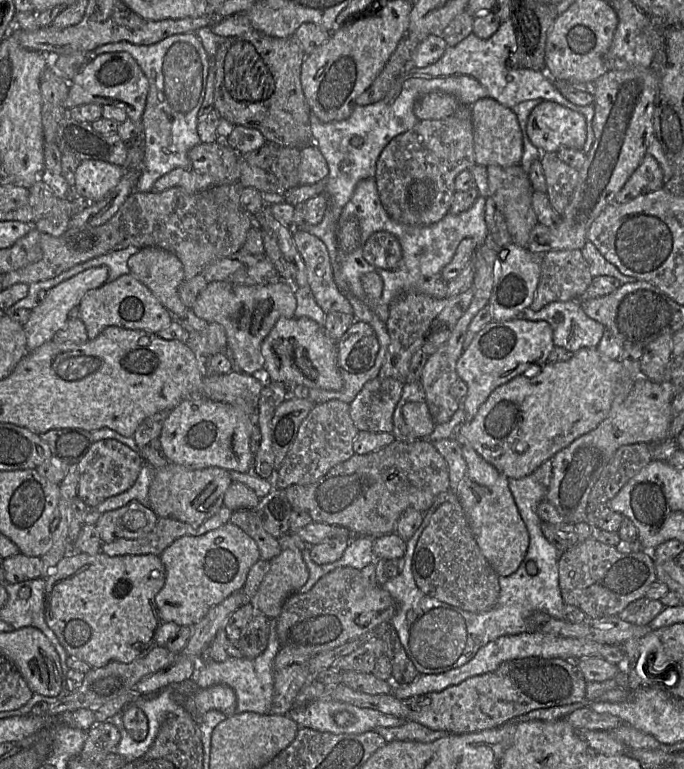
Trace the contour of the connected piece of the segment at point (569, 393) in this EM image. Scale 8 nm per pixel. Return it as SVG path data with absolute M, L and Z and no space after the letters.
M582 348L567 361L548 362L531 373L519 375L496 388L480 406L476 416L457 430L455 438L461 444L470 445L508 479L524 478L607 418L616 382L640 375L639 361L619 362L602 356L597 348Z

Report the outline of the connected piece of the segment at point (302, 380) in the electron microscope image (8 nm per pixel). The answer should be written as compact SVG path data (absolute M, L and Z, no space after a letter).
M308 317L279 318L263 340L261 352L263 372L269 375L269 381L282 382L288 390L294 391L295 385L331 391L344 387L337 361L338 342L328 335L324 326Z

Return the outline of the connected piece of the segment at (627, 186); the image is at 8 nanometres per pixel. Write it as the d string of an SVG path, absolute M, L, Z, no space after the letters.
M646 153L640 165L614 196L613 203L626 203L637 196L664 187L664 174L658 161Z

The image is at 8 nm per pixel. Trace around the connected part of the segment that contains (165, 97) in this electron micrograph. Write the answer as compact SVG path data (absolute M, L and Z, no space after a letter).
M193 32L174 34L151 45L127 41L108 43L89 53L90 57L107 52L128 52L139 64L149 81L149 92L142 125L145 151L138 192L151 192L155 182L175 168L190 168L188 152L201 143L197 126L198 113L204 101L211 66L201 40Z

